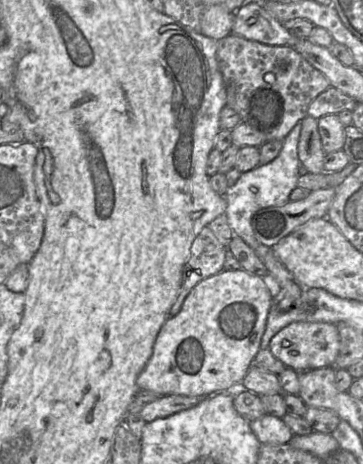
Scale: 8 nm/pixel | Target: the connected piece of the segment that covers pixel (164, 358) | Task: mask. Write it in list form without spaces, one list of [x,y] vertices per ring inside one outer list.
[[[243,269],[222,270],[197,283],[180,311],[162,325],[152,355],[136,379],[138,390],[208,397],[241,387],[261,349],[273,286]]]

